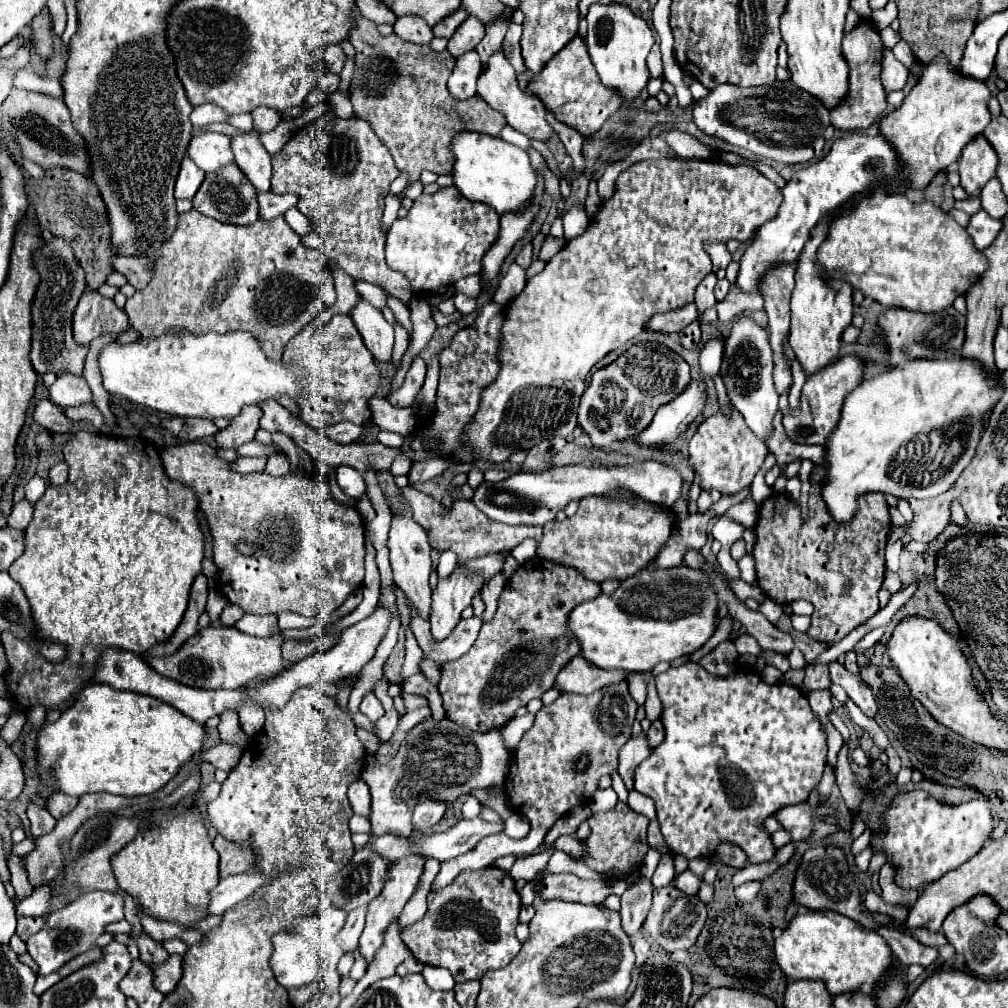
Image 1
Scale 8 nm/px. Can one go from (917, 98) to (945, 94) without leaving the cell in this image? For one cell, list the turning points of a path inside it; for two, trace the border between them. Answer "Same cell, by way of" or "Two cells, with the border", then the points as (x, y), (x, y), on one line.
Same cell, by way of (931, 99)

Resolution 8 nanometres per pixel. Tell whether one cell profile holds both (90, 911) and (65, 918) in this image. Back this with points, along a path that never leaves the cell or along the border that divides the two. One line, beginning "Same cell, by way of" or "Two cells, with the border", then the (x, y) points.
Same cell, by way of (77, 916)

